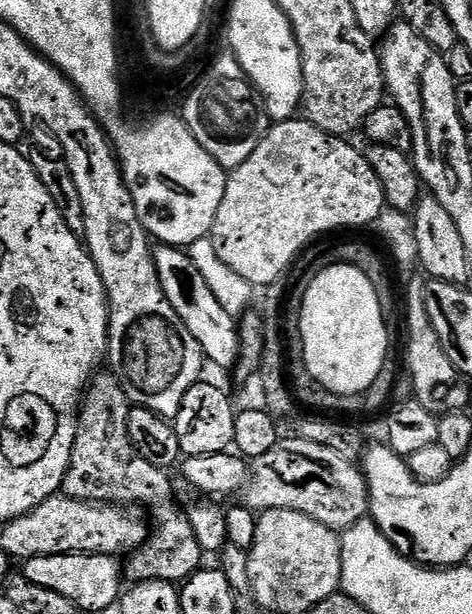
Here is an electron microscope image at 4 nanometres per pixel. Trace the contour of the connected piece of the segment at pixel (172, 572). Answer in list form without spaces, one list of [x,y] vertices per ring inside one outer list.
[[[113,372],[96,373],[88,382],[86,391],[81,399],[79,408],[79,423],[75,429],[73,452],[67,465],[67,475],[63,477],[62,493],[69,498],[76,498],[82,502],[101,502],[104,504],[118,504],[120,506],[136,505],[149,515],[149,533],[147,543],[135,550],[125,562],[125,578],[128,583],[152,582],[162,580],[172,584],[182,584],[204,565],[205,555],[197,536],[193,534],[193,524],[190,517],[175,503],[175,494],[171,491],[171,478],[167,470],[157,468],[145,460],[133,448],[129,440],[129,412],[132,401],[128,398],[122,380]]]

